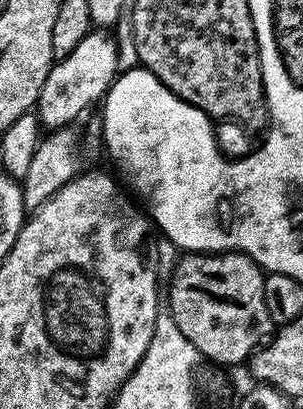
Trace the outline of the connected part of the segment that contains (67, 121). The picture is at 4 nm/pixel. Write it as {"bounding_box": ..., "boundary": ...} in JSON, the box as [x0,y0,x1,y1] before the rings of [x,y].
{"bounding_box":[36,31,120,130],"boundary":[[[91,31],[87,37],[80,39],[76,51],[72,55],[55,60],[48,71],[48,79],[44,79],[44,87],[38,96],[36,112],[38,120],[47,130],[65,129],[85,111],[89,105],[97,106],[105,98],[110,86],[120,70],[118,67],[118,43],[109,32]]]}

